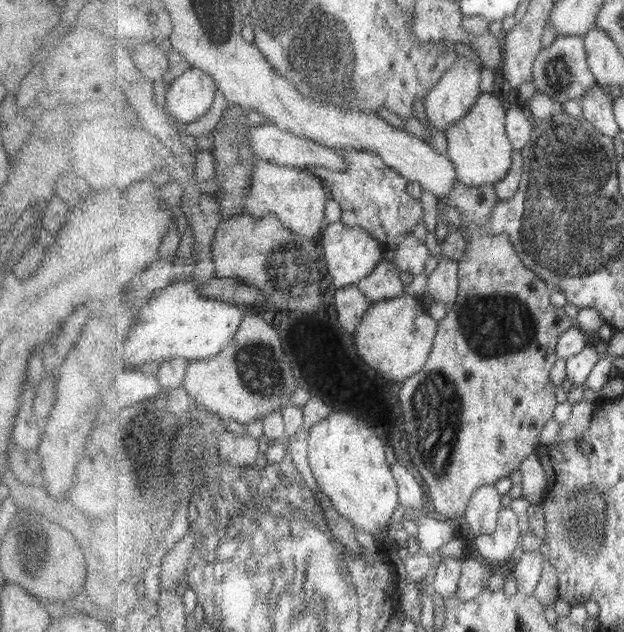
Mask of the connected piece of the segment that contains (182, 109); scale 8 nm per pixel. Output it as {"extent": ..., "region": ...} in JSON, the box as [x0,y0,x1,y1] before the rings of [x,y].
{"extent":[168,67,219,127],"region":[[[191,67],[170,84],[168,108],[174,114],[176,123],[183,127],[200,120],[212,108],[216,90],[219,89],[214,77],[208,71]]]}

